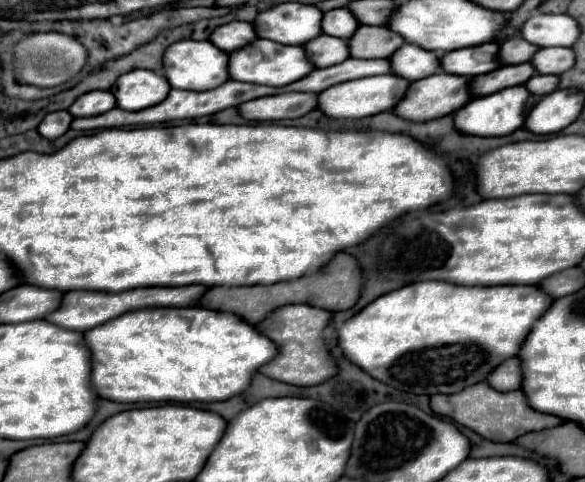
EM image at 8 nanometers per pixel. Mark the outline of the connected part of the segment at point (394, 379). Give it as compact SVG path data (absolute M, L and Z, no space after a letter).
M409 284L379 296L337 328L341 354L369 376L401 392L453 394L483 382L503 360L515 356L531 324L553 298L537 286Z

